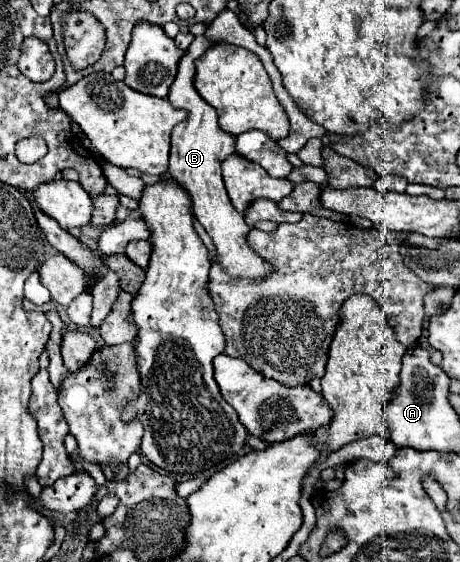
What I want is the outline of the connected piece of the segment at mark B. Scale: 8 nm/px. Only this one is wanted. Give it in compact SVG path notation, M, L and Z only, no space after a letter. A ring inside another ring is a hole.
M205 35L195 37L185 55L179 59L179 69L173 85L169 87L169 103L175 109L189 111L187 119L175 125L171 133L171 159L169 159L169 175L179 181L193 201L193 211L197 221L205 227L205 231L211 235L217 253L221 257L221 265L231 277L247 277L257 279L261 275L269 273L269 265L261 261L245 243L245 235L249 233L249 225L245 223L243 215L239 215L237 209L233 209L231 199L227 197L223 179L221 179L221 161L225 155L231 155L235 151L235 137L227 131L223 131L217 123L217 111L205 103L205 99L195 91L195 59L203 55L213 45L211 39Z

